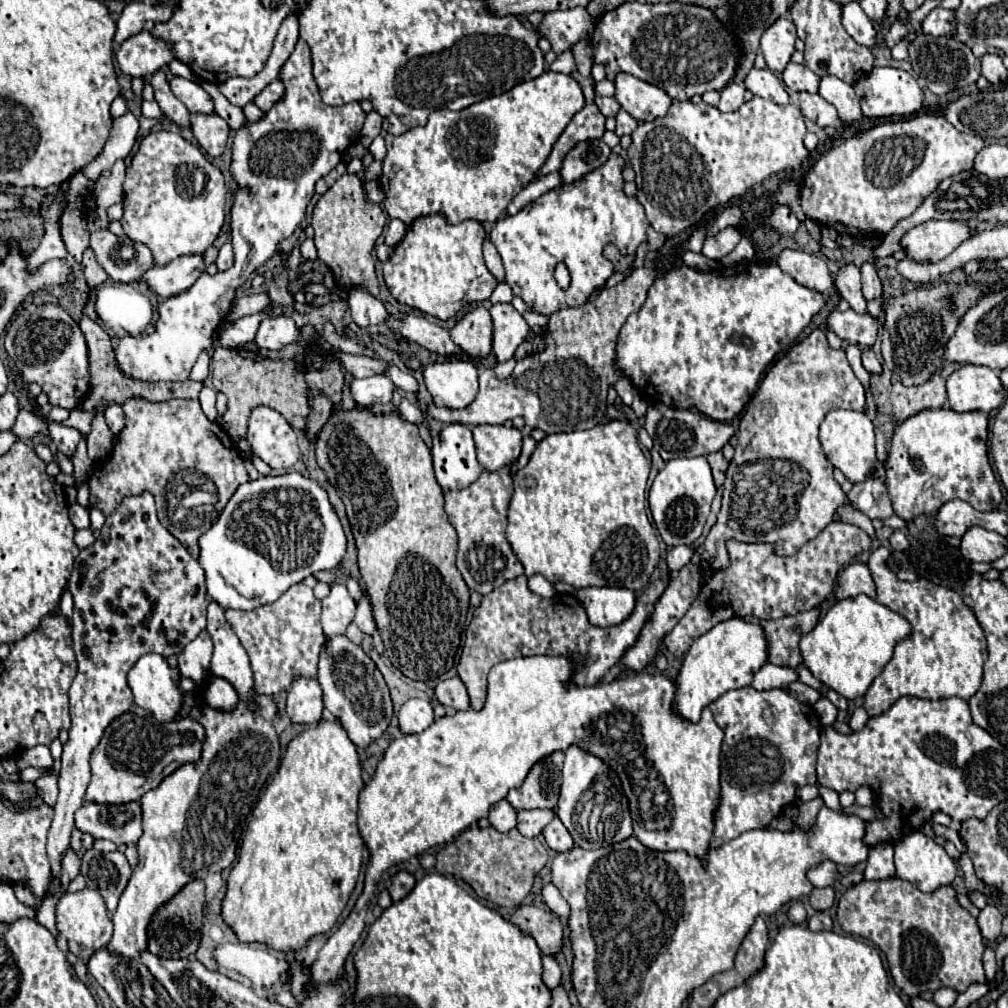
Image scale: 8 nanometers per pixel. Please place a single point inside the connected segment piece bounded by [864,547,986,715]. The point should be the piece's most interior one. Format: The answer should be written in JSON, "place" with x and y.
{"place":[943,656]}

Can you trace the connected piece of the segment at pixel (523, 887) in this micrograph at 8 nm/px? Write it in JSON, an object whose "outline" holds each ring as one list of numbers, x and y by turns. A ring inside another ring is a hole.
{"outline":[[470,827,436,853,436,871,466,881,478,897,494,905,518,907,530,893,534,877,542,871,546,861,548,851,538,837,534,839,522,837,518,829,498,833,492,827,484,829]]}

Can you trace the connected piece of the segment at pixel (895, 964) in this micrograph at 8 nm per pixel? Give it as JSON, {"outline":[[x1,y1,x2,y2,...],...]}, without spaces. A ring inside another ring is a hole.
{"outline":[[890,877,882,881,860,881,852,885,838,901,838,921,846,933,860,935,882,949,888,959,888,967,896,987,906,993,910,999,920,997,920,993,934,993,942,987,952,987,958,993,966,991,972,983,984,983,982,969,982,953,984,953,984,937,980,933,976,917,972,917,956,899,956,891,948,887,940,887,934,893,922,893,910,881,900,877]]}

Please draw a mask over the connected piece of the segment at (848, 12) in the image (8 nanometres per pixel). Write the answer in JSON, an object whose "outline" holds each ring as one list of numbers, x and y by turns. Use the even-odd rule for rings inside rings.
{"outline":[[852,1,842,7,842,25,848,35,862,47,870,49,878,43,878,33,858,3]]}

